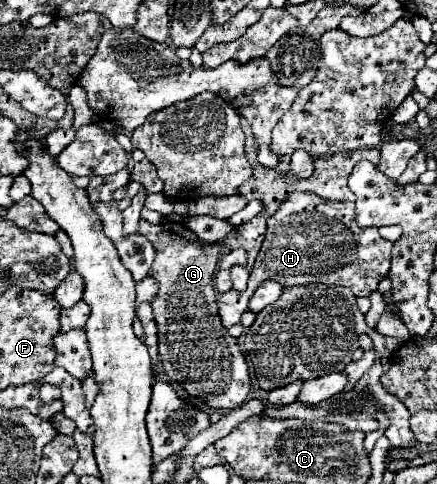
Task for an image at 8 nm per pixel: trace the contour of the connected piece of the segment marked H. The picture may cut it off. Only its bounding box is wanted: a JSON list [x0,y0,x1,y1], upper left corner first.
[218,193,392,327]

